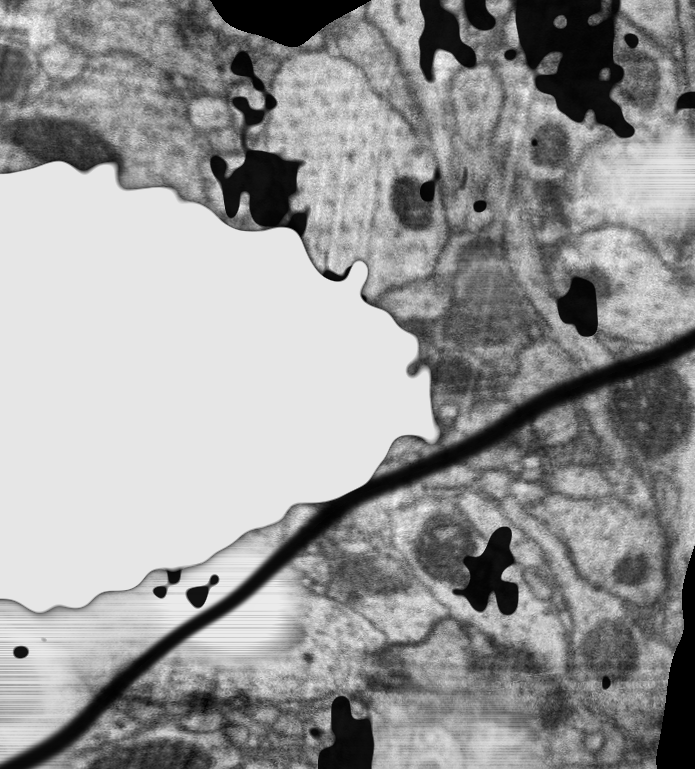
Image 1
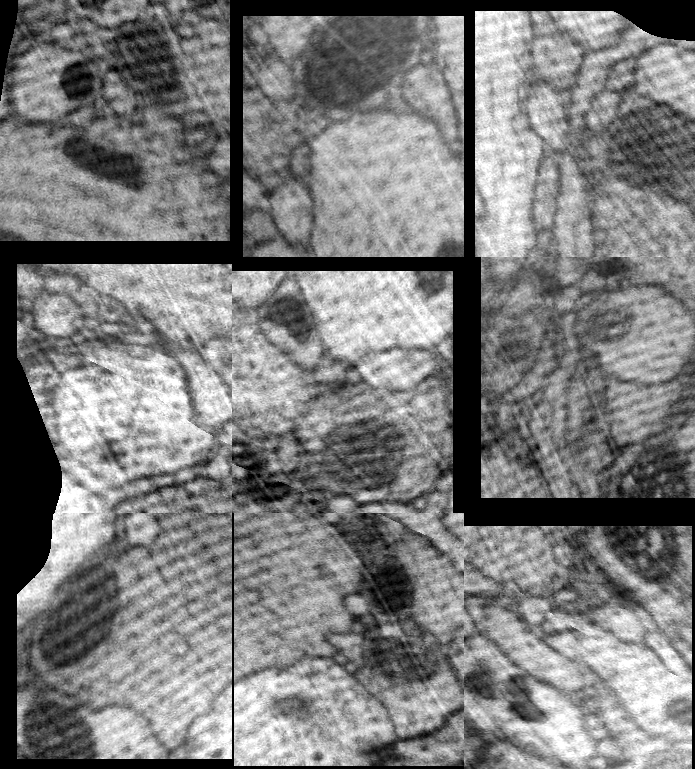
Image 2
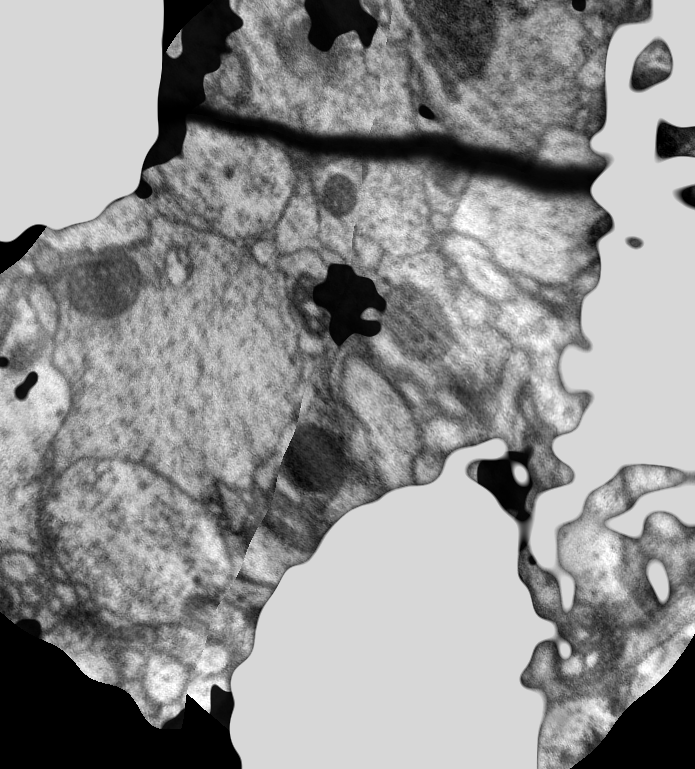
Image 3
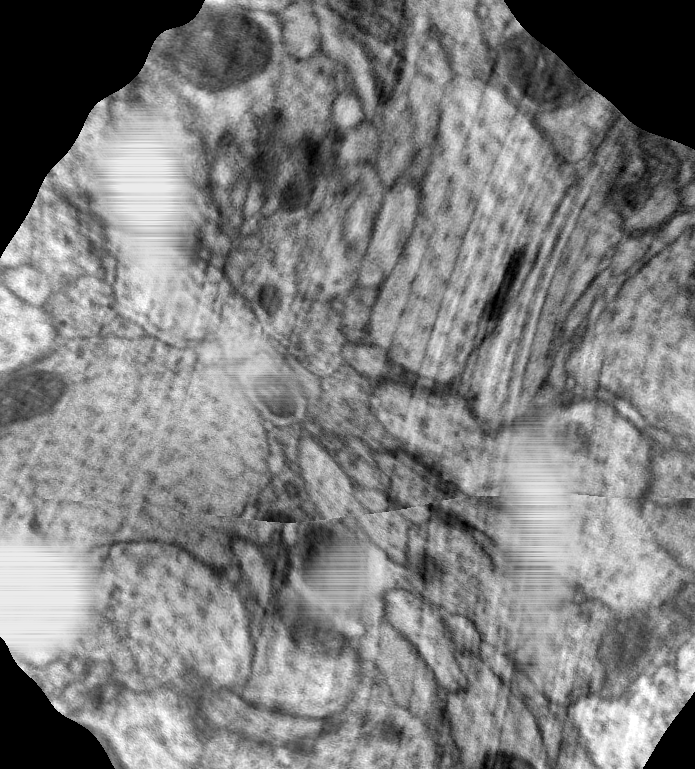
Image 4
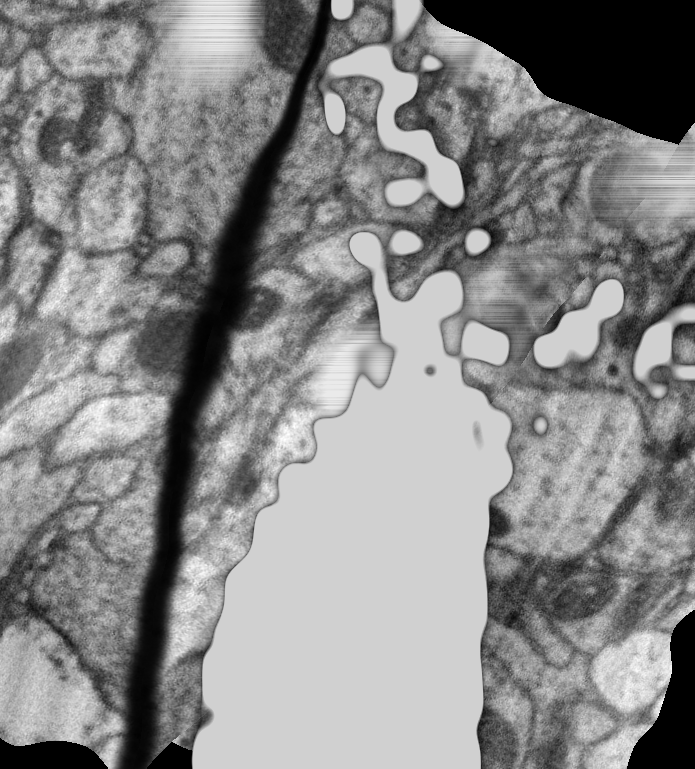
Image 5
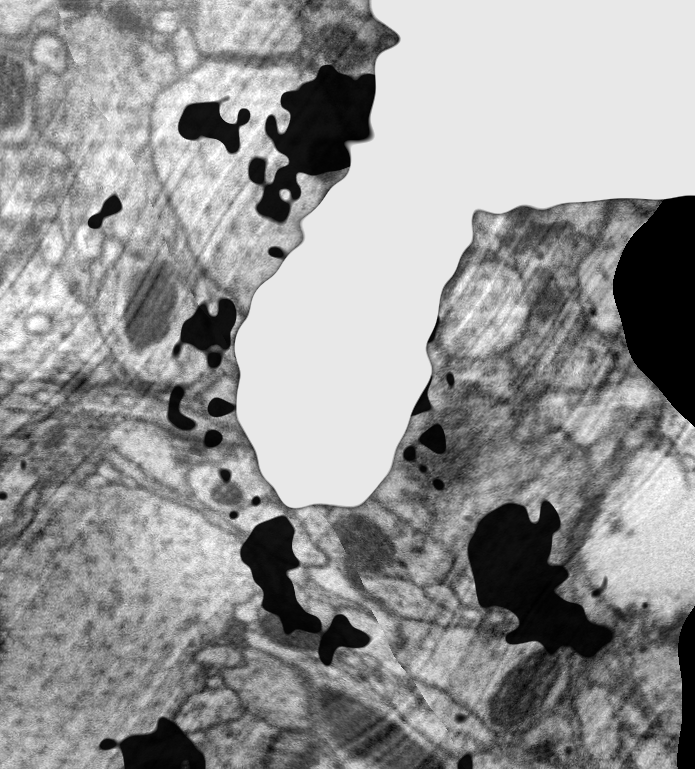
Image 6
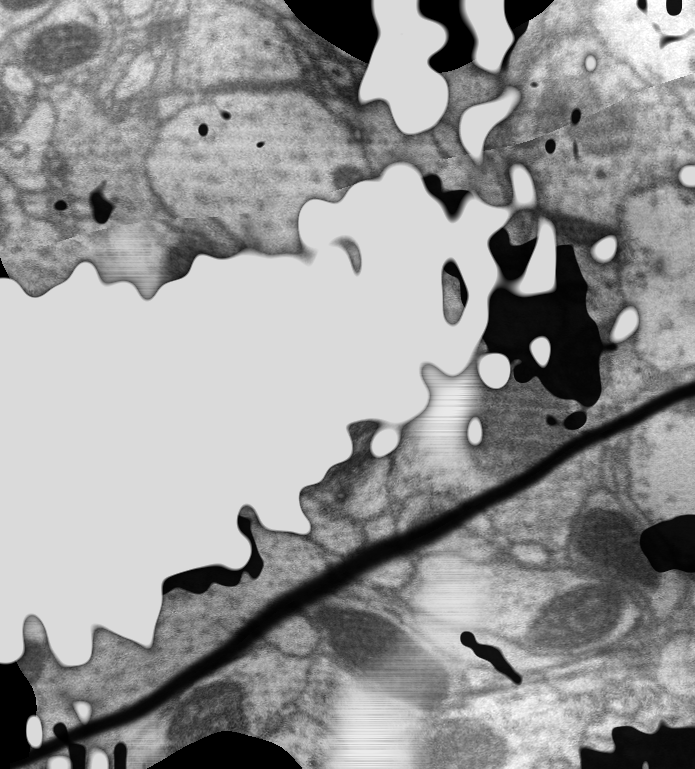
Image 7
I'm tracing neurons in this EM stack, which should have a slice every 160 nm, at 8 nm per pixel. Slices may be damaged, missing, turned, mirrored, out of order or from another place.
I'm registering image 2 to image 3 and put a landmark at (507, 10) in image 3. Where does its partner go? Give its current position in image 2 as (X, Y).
(171, 32)

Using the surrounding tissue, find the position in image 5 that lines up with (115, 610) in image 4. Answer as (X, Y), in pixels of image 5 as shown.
(88, 153)

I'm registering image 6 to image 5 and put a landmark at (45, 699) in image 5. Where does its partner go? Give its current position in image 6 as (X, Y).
(670, 518)

